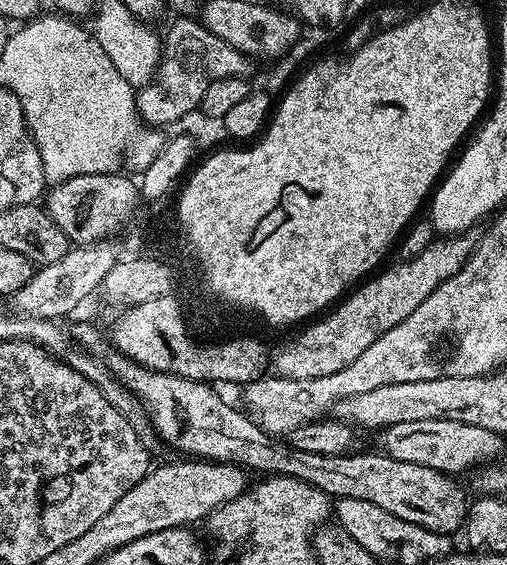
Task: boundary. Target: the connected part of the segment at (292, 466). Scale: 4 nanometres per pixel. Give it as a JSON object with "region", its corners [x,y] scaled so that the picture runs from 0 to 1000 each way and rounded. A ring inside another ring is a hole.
{"region":[[[150,568],[142,582],[138,575],[138,595],[179,632],[205,641],[223,667],[278,710],[308,758],[308,772],[365,811],[471,823],[489,834],[509,830],[521,841],[596,848],[645,873],[649,881],[722,883],[746,890],[746,897],[769,904],[769,912],[801,919],[801,926],[824,926],[824,933],[858,943],[897,945],[897,936],[901,942],[923,917],[927,880],[915,874],[897,842],[824,819],[793,819],[750,798],[667,804],[592,798],[568,788],[566,779],[527,766],[487,729],[471,731],[454,712],[440,710],[412,676],[367,671],[351,660],[314,660],[272,644],[239,625],[207,591],[203,596],[193,577]]]}

